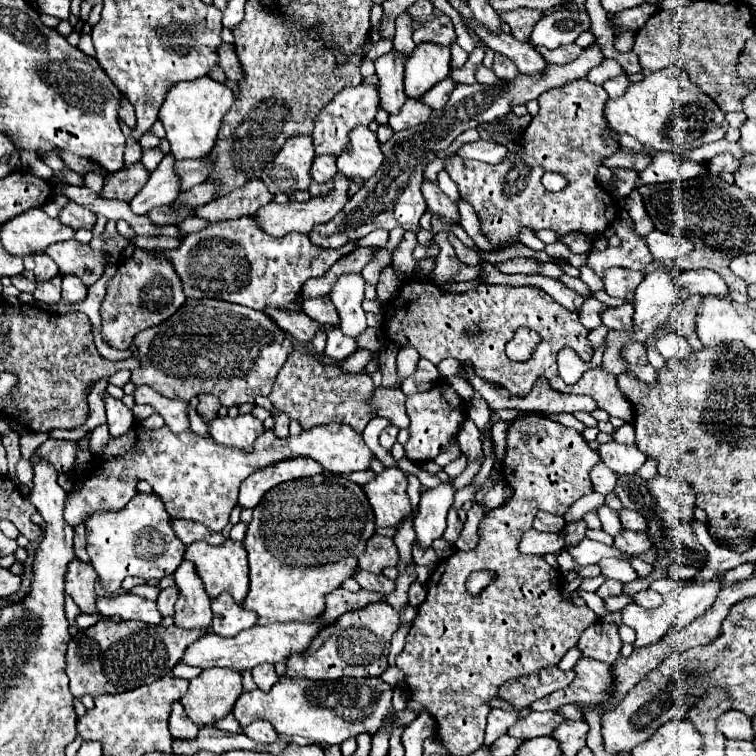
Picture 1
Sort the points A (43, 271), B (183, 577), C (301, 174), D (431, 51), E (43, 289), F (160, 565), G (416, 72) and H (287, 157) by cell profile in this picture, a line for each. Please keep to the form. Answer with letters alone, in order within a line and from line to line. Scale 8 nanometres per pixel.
A
B
C H
D G
E
F

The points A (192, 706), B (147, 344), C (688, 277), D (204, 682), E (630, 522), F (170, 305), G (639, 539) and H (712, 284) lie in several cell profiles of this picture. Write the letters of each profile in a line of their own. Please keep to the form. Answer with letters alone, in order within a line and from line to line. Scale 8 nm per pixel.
A D
B
C H
E
F
G

